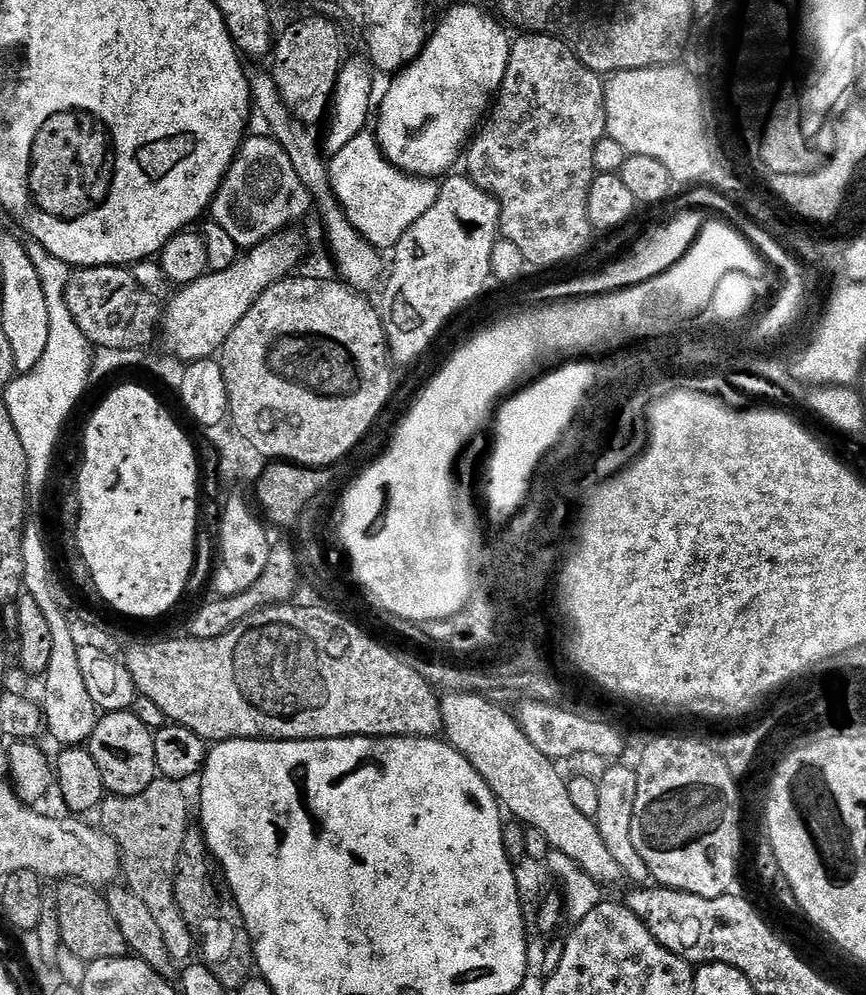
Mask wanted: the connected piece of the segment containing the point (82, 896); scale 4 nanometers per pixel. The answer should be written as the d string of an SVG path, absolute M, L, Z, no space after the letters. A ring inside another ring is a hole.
M74 878L59 881L56 888L56 911L60 914L60 928L62 928L62 945L65 951L74 954L83 963L89 964L102 958L112 958L127 955L128 949L122 930L113 918L105 904L106 898L97 889L88 887L84 882Z

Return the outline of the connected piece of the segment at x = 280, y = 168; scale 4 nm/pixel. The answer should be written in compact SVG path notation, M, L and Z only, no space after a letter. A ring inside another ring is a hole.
M249 135L245 139L242 145L243 154L237 155L232 161L232 166L220 185L220 191L212 199L210 209L213 221L232 226L228 228L230 237L244 250L252 249L276 233L283 233L289 227L287 224L292 224L304 216L300 199L305 198L306 191L293 163L276 140L264 136L263 138ZM259 152L264 152L264 160L253 160ZM232 224L237 224L240 228L235 228ZM247 224L257 224L256 232L247 232L244 229Z

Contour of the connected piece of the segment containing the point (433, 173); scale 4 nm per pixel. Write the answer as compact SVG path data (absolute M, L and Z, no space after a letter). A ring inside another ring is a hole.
M472 4L454 5L440 25L431 29L417 59L405 67L389 86L380 104L380 121L374 127L374 135L385 158L400 171L421 178L444 178L455 169L452 167L459 156L461 159L472 131L484 119L483 107L488 92L500 88L510 62L513 41L508 40L504 33L505 25L493 16Z

